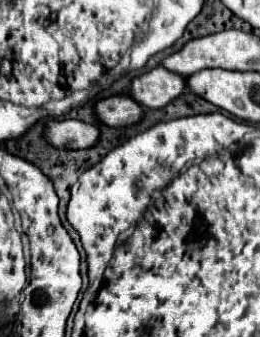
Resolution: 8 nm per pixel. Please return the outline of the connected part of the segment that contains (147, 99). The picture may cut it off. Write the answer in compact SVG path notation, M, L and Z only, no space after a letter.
M158 66L142 76L136 76L130 84L128 96L142 108L164 108L170 100L184 92L184 80L186 78Z

